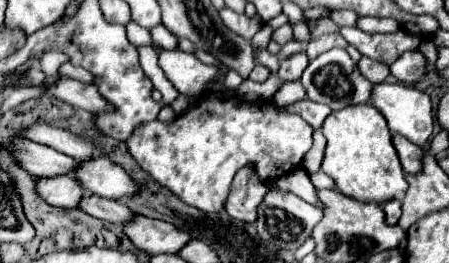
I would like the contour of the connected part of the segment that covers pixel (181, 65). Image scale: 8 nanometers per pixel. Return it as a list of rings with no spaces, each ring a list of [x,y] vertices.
[[[161,50],[158,64],[178,92],[187,96],[199,96],[207,82],[225,76],[229,70],[227,66],[203,64],[193,53],[181,50]]]

